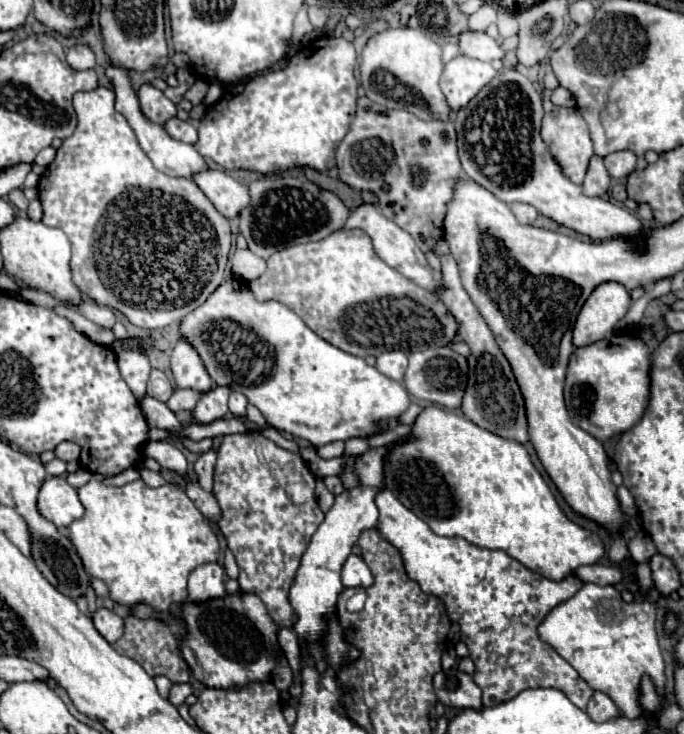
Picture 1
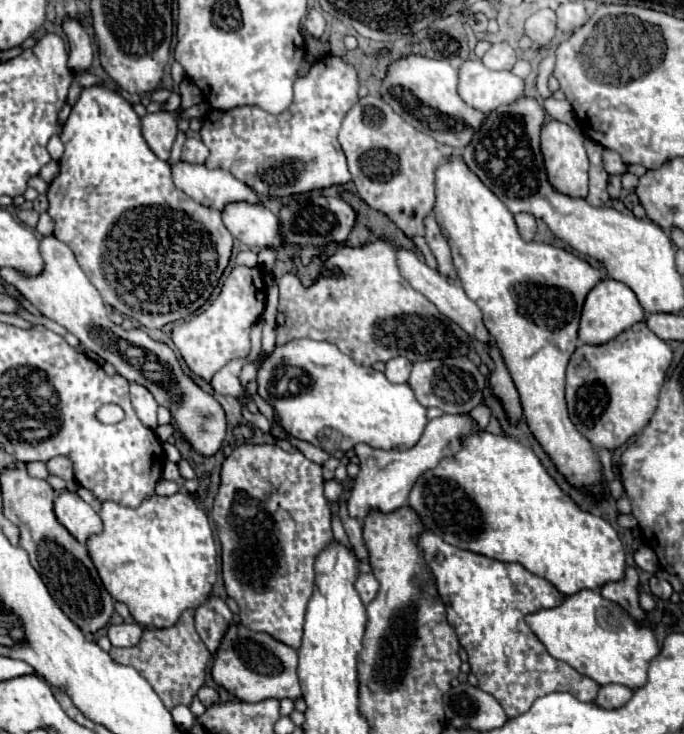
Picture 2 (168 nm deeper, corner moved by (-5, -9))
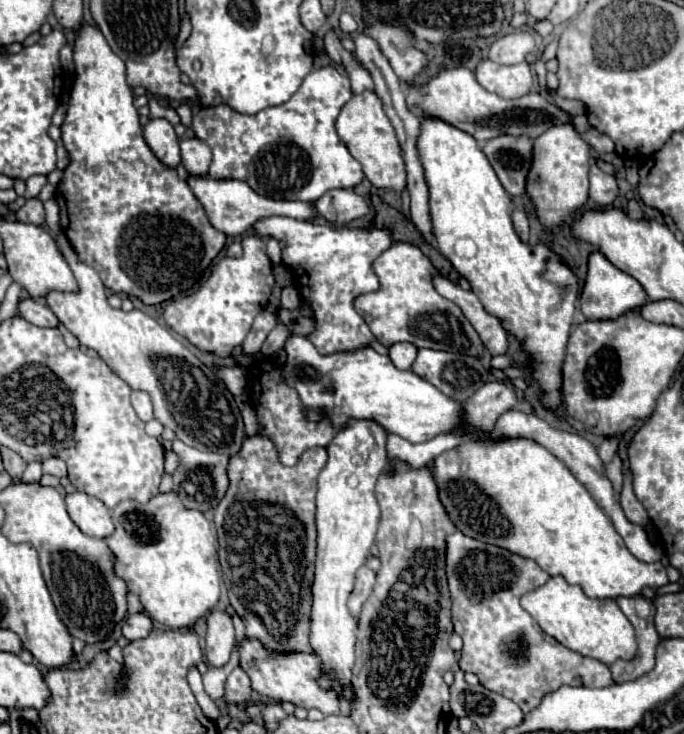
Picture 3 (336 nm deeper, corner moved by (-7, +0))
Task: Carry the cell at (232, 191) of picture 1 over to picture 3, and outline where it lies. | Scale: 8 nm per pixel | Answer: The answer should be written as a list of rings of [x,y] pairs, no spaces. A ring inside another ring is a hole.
[[[271,216],[261,220],[255,224],[255,230],[261,236],[273,236],[285,244],[283,260],[289,262],[293,286],[299,290],[303,304],[307,304],[313,312],[315,330],[307,338],[321,354],[365,348],[375,340],[353,302],[361,294],[379,290],[379,278],[371,266],[379,254],[391,248],[393,238],[389,230],[313,224],[285,216]]]

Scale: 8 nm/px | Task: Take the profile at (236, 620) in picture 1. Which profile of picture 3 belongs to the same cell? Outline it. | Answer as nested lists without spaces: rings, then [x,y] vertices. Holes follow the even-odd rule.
[[[243,640],[241,644],[241,668],[251,678],[251,688],[265,700],[265,702],[291,702],[293,706],[301,706],[305,710],[317,708],[325,716],[329,714],[343,714],[349,716],[355,704],[355,694],[351,686],[341,686],[337,680],[333,680],[331,688],[321,688],[319,678],[325,674],[323,664],[313,654],[273,654],[263,648],[257,640]]]

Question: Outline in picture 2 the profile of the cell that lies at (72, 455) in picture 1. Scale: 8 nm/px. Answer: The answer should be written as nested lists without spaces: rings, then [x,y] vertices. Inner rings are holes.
[[[53,457],[47,461],[47,469],[51,475],[57,475],[65,481],[73,479],[73,463],[69,461],[69,457]]]

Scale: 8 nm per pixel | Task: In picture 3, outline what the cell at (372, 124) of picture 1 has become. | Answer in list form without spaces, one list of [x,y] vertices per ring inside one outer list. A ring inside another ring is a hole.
[[[375,92],[355,94],[341,108],[335,128],[337,128],[339,138],[349,148],[351,156],[359,160],[359,164],[363,166],[363,172],[371,184],[375,184],[377,188],[387,188],[395,192],[401,192],[405,188],[407,174],[405,174],[405,164],[401,158],[401,148],[395,138],[395,130],[391,128],[391,122],[387,120],[387,114],[383,112],[383,104],[379,96],[375,96]]]

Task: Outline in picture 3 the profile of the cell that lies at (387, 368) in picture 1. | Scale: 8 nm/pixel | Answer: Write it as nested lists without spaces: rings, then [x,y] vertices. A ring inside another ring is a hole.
[[[399,342],[389,348],[389,358],[399,370],[409,370],[411,364],[415,362],[415,356],[417,356],[417,348],[411,342]]]

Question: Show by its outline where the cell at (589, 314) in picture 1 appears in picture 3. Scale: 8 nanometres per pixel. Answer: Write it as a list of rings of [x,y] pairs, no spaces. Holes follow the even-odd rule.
[[[599,250],[589,254],[587,266],[587,280],[583,294],[579,298],[581,312],[587,320],[607,320],[607,316],[619,316],[619,312],[629,312],[631,308],[641,308],[647,300],[643,286],[623,270],[615,268]]]

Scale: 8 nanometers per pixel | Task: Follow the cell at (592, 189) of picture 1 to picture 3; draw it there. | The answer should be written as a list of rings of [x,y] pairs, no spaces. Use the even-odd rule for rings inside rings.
[[[593,164],[591,170],[589,170],[589,182],[591,182],[589,198],[591,198],[597,206],[601,206],[601,208],[611,206],[613,200],[617,198],[617,194],[619,194],[615,176],[601,172],[601,170],[597,168],[597,164]]]

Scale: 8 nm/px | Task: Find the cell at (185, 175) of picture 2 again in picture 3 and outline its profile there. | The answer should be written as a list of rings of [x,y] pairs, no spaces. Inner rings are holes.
[[[191,176],[187,180],[187,184],[193,190],[193,194],[197,196],[197,200],[203,204],[209,222],[227,236],[241,236],[241,234],[249,232],[261,218],[269,218],[269,216],[287,216],[287,218],[295,218],[295,220],[311,220],[317,216],[313,202],[271,200],[271,198],[255,194],[247,186],[247,182],[241,182],[241,180],[211,180],[207,176],[203,176],[203,178]]]

